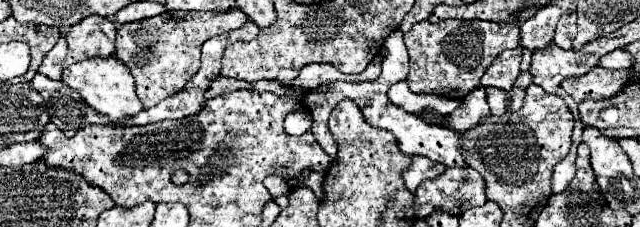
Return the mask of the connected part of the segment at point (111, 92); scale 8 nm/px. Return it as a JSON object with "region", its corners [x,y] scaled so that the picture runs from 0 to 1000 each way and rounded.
{"region":[[[172,247],[172,256],[141,256],[141,264],[131,264],[125,282],[116,282],[106,308],[100,308],[97,352],[109,388],[116,388],[144,485],[169,511],[172,546],[181,555],[181,564],[188,555],[191,520],[206,520],[222,485],[222,458],[213,423],[209,344],[206,344],[203,308],[188,264],[181,264],[178,247]]]}

